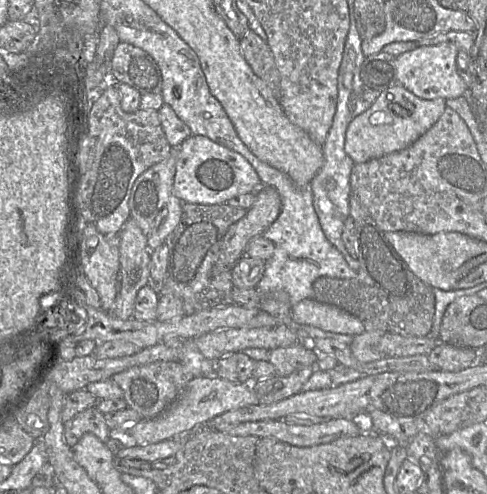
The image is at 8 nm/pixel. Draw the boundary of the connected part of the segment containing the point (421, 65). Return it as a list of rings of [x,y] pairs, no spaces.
[[[438,44],[434,46],[418,46],[411,51],[395,57],[397,83],[421,99],[453,99],[465,96],[468,87],[457,69],[457,54],[459,48],[455,45]]]

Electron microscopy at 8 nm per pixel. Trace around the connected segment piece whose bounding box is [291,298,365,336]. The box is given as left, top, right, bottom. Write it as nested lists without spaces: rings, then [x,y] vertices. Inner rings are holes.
[[[306,298],[291,309],[292,320],[328,332],[355,336],[365,331],[361,321],[348,312],[330,304]]]

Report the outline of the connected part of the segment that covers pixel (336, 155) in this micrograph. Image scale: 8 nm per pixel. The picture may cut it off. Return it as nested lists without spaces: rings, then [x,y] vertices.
[[[347,72],[344,75],[344,82],[337,82],[338,96],[336,111],[332,125],[323,145],[324,162],[320,170],[310,182],[313,195],[313,206],[318,216],[322,231],[328,241],[342,254],[348,266],[355,272],[359,269],[359,262],[353,258],[345,249],[342,241],[343,224],[349,216],[350,174],[354,166],[353,160],[345,152],[346,131],[353,118],[353,105],[350,101],[348,87],[351,86],[353,74]]]

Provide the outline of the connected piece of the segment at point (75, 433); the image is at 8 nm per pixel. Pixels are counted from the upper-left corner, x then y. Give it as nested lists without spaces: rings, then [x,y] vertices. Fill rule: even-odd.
[[[96,406],[85,409],[76,414],[72,419],[64,423],[64,440],[72,448],[85,433],[94,434],[105,443],[109,439],[109,428]]]

